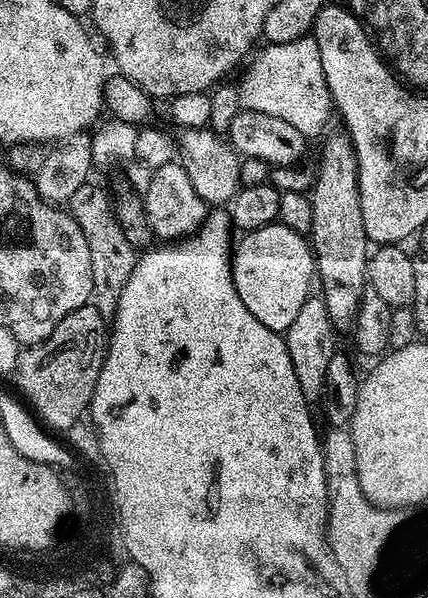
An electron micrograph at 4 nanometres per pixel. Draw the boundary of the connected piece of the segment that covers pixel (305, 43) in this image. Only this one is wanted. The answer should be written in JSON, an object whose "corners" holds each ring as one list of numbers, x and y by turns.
{"corners":[[313,35,296,38,296,42,267,43,265,47,237,87,242,108,272,114,272,118,284,118,284,122,296,126,307,138,321,137,327,131,330,112,332,116,332,101,328,82,324,82,324,66,320,66,320,48]]}

